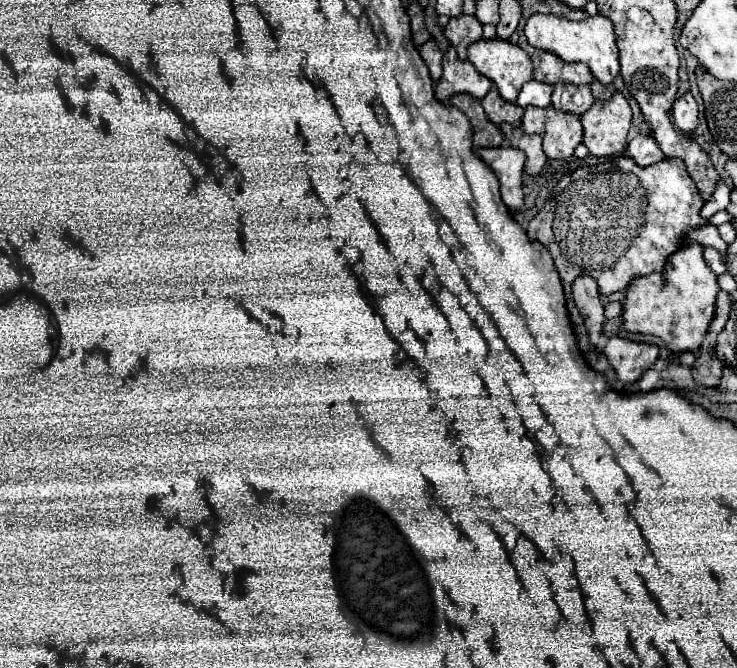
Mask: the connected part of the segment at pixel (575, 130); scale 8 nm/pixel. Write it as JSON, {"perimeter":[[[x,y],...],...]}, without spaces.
{"perimeter":[[[526,107],[522,117],[526,133],[538,133],[544,139],[544,153],[548,159],[570,159],[576,145],[582,141],[582,123],[576,113],[556,111],[548,107]]]}

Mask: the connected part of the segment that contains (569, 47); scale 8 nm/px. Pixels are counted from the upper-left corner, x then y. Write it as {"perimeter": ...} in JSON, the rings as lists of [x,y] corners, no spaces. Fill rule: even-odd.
{"perimeter":[[[535,13],[528,17],[524,27],[524,35],[530,45],[538,47],[538,49],[552,51],[552,53],[560,55],[564,61],[586,63],[590,67],[592,75],[602,85],[610,85],[616,79],[616,75],[620,73],[612,21],[600,13],[596,17],[588,17],[584,21],[568,21],[568,19],[560,19],[554,15]]]}

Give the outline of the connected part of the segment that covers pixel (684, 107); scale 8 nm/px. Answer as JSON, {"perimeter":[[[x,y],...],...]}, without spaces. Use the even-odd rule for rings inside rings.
{"perimeter":[[[684,93],[682,97],[678,97],[674,101],[674,109],[672,109],[672,117],[674,124],[685,133],[692,133],[698,125],[699,111],[696,99],[692,97],[692,93]]]}

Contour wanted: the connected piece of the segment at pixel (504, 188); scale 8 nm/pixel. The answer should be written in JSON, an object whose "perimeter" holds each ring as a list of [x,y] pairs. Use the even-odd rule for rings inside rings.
{"perimeter":[[[502,145],[502,147],[476,149],[476,155],[480,155],[480,159],[484,159],[496,173],[500,181],[502,201],[510,209],[520,209],[524,205],[524,193],[522,193],[522,173],[526,163],[524,153],[516,147]]]}

